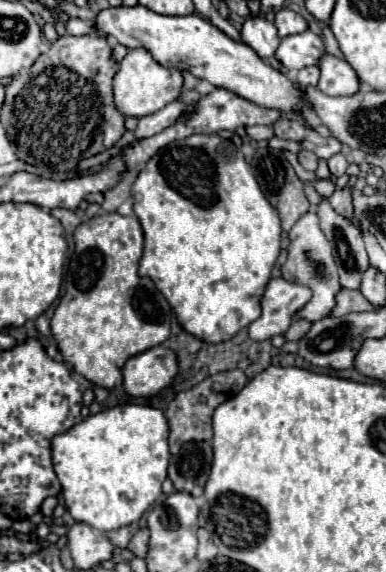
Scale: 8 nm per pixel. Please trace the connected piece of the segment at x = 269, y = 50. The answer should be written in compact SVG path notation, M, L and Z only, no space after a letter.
M248 17L246 23L242 25L240 35L242 35L242 41L248 47L252 47L258 53L258 57L264 57L264 59L272 57L280 43L274 23L260 17Z

